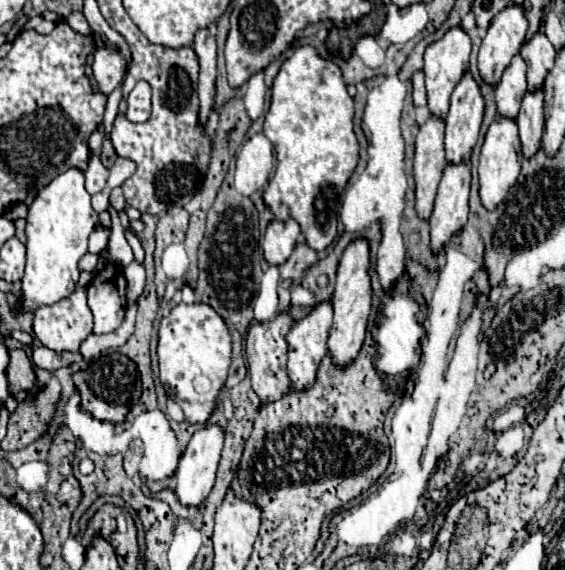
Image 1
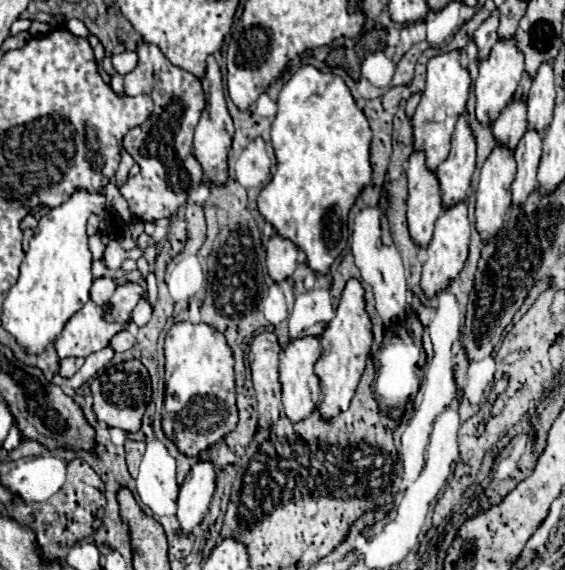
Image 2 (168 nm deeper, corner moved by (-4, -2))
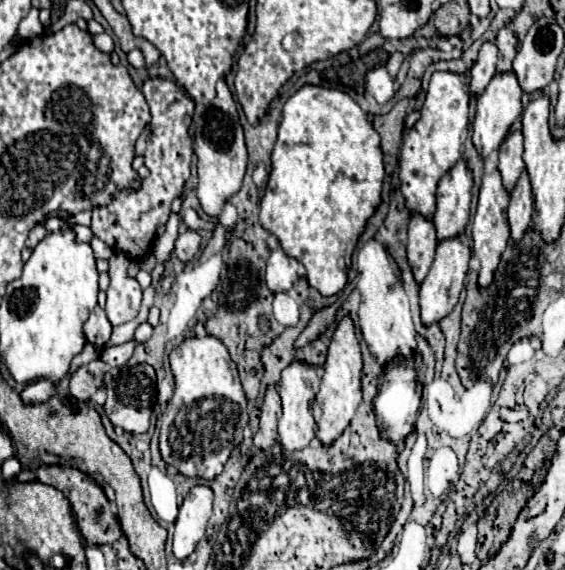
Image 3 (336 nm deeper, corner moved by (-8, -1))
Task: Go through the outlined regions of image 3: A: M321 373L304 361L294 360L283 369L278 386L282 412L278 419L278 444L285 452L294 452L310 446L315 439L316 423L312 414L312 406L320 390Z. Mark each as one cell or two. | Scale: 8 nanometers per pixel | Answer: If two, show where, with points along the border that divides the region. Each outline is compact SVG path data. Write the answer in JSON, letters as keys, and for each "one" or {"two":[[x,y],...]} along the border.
{"A":"one"}

